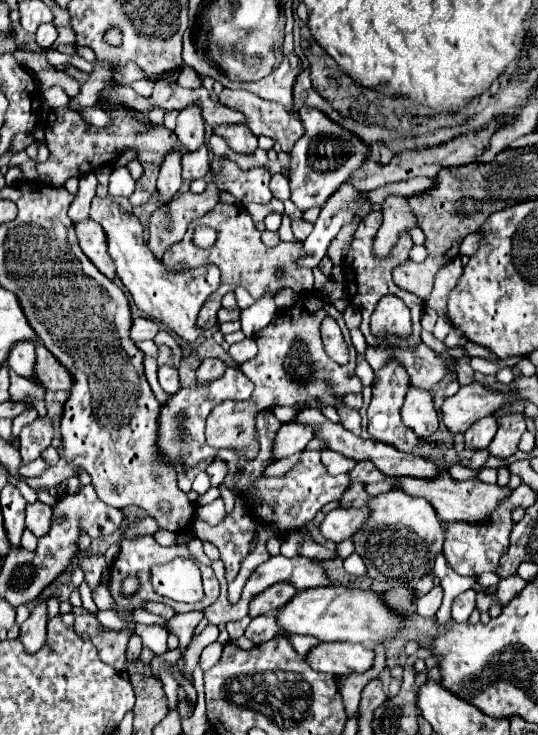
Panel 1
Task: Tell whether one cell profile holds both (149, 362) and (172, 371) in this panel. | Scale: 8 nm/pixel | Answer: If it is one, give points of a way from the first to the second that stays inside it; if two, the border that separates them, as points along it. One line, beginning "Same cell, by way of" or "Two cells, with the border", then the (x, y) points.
Two cells, with the border (159, 367), (158, 380), (160, 386), (163, 388), (166, 394), (170, 395)

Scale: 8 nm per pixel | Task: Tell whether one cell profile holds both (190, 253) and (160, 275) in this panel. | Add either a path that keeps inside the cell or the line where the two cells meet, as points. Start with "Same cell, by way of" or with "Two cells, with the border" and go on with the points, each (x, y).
Two cells, with the border (162, 259), (167, 267), (178, 268)

